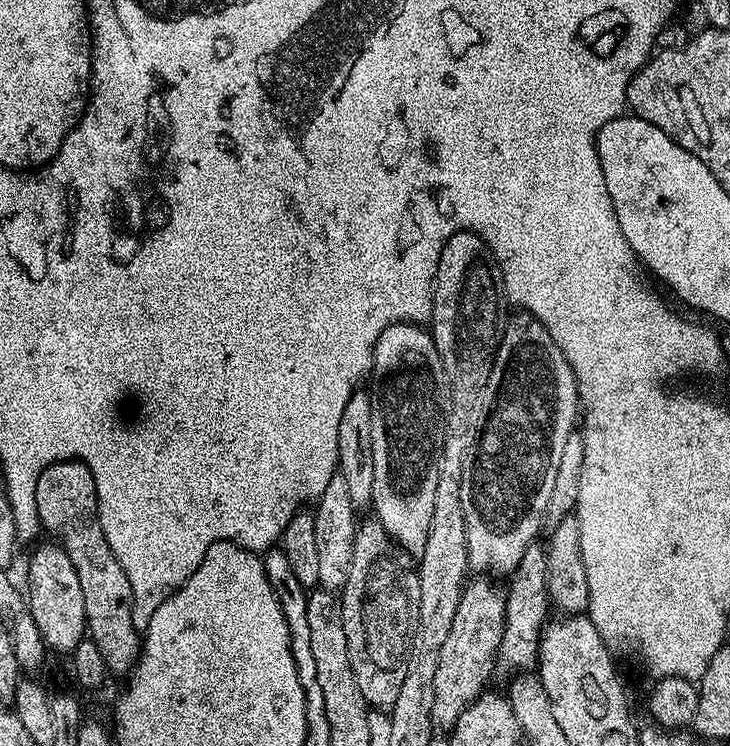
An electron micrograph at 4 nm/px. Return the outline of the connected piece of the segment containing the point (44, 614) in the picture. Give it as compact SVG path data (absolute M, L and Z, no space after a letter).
M55 542L37 543L32 557L28 560L28 588L26 597L30 614L43 638L45 645L54 653L71 654L78 642L86 639L88 623L86 622L86 602L82 602L82 585L74 571L74 562L66 550Z

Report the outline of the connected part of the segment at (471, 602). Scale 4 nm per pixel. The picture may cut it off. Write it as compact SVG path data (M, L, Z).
M472 578L465 583L464 592L460 595L458 610L454 610L454 622L450 622L450 634L446 634L446 642L442 642L442 650L438 653L438 666L434 670L434 706L432 707L432 723L437 729L451 730L456 727L458 718L462 718L462 710L471 706L485 691L488 679L492 676L492 668L496 663L496 650L501 642L504 619L506 618L505 589L500 588L488 578Z

